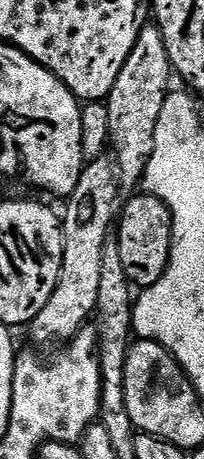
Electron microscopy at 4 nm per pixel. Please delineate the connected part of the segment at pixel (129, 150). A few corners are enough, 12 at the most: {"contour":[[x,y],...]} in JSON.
{"contour":[[144,25],[106,99],[121,191],[149,173],[174,71]]}

